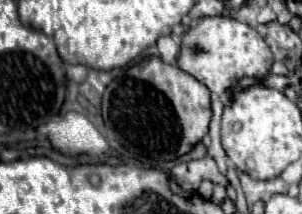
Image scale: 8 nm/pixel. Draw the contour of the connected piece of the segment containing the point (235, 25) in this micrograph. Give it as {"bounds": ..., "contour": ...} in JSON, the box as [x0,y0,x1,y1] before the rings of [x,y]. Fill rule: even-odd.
{"bounds":[179,17,273,93],"contour":[[[203,17],[195,27],[191,27],[183,41],[179,53],[179,67],[193,75],[197,81],[209,87],[211,93],[223,93],[241,77],[263,77],[271,71],[273,55],[265,39],[247,23],[233,17]]]}

